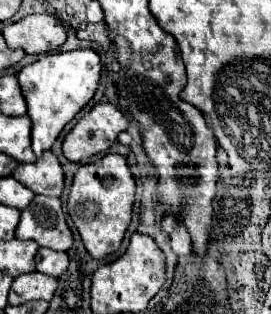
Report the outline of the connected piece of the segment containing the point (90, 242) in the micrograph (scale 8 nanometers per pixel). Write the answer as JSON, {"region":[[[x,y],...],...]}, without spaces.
{"region":[[[106,155],[104,161],[86,163],[76,171],[68,197],[68,215],[72,217],[90,257],[104,259],[106,255],[120,249],[120,243],[132,219],[134,187],[136,183],[128,169],[128,163],[120,155]]]}

